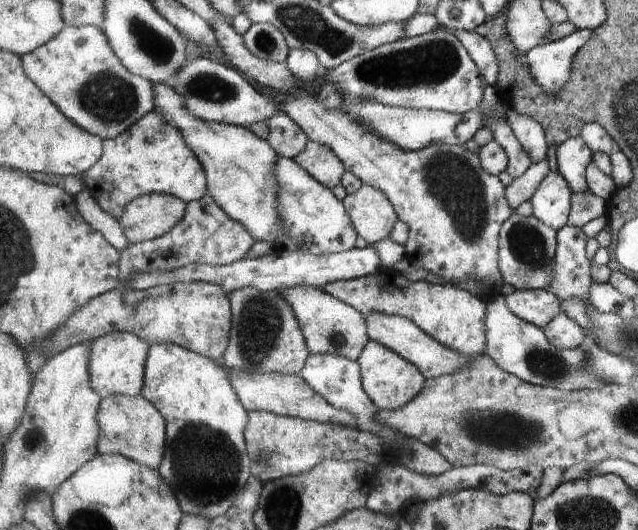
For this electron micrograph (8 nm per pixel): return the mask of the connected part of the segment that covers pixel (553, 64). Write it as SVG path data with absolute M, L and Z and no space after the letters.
M578 29L562 40L540 44L527 52L527 66L546 95L556 97L571 81L574 57L592 35L591 30Z

